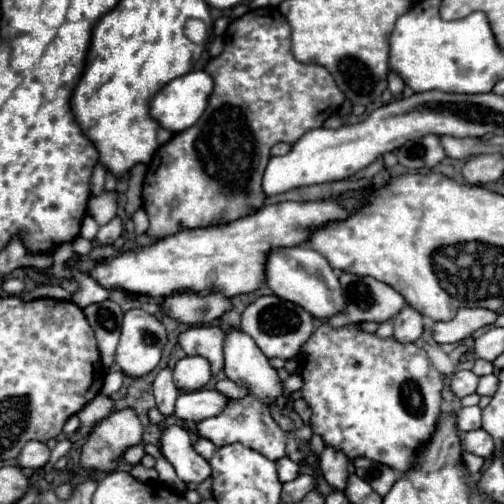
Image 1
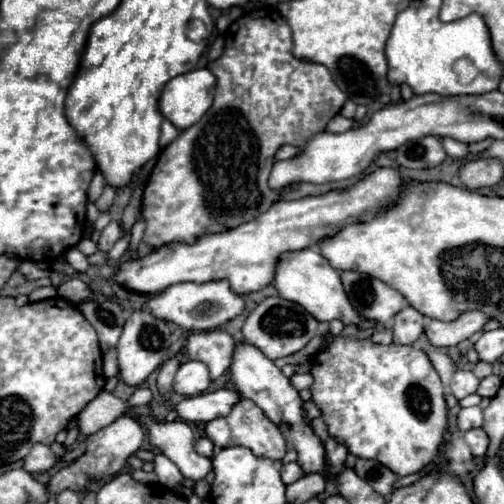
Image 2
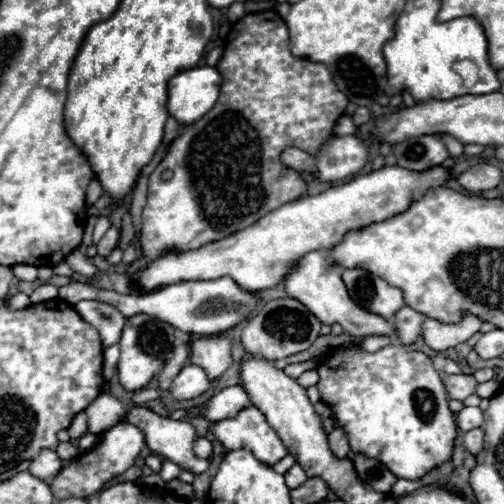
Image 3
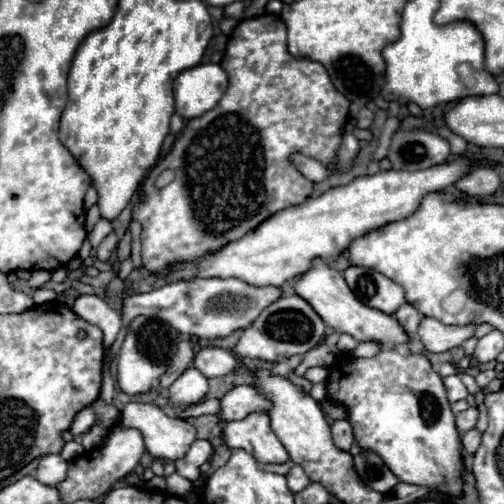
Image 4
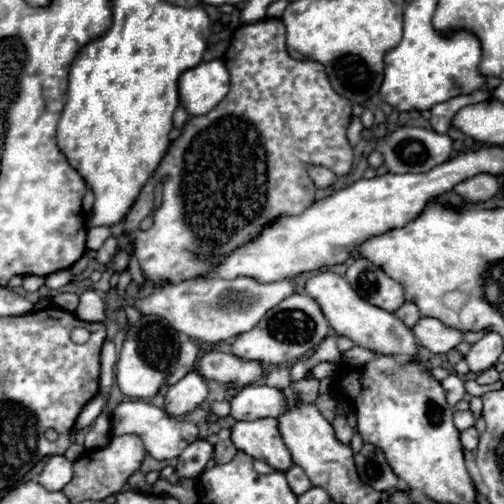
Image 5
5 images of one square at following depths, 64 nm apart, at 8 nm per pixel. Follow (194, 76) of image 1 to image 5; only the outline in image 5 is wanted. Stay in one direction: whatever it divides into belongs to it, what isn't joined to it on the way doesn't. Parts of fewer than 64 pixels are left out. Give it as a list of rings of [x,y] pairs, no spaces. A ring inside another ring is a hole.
[[[222,60],[202,62],[180,76],[180,102],[192,116],[210,112],[230,88],[230,74]]]

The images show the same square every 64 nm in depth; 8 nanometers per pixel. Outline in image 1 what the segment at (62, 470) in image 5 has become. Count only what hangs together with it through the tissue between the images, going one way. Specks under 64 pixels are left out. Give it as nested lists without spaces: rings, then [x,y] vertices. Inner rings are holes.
[[[34,440],[28,442],[28,444],[24,446],[24,452],[18,456],[20,466],[22,466],[22,468],[32,468],[32,470],[46,466],[48,460],[50,460],[50,450],[48,450],[48,446],[42,444],[42,442],[34,442]]]

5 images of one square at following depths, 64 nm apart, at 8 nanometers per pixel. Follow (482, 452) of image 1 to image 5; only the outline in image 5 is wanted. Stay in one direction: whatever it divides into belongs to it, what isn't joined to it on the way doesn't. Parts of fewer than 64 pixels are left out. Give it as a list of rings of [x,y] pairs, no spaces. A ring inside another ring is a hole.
[[[466,428],[464,432],[460,432],[460,442],[462,442],[464,450],[476,450],[476,446],[478,446],[478,432],[476,432],[476,428]]]

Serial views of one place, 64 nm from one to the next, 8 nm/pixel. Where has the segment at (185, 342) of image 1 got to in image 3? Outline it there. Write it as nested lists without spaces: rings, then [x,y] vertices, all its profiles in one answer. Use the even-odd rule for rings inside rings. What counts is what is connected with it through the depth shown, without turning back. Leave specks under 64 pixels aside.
[[[210,336],[210,338],[196,338],[192,342],[190,362],[204,368],[210,380],[222,376],[232,366],[232,352],[230,342],[224,336]]]

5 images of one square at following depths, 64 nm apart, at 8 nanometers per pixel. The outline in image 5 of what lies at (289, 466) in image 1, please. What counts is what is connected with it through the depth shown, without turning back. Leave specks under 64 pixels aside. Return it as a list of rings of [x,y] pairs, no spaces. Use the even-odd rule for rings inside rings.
[[[292,466],[288,472],[286,472],[286,478],[288,478],[288,484],[290,484],[290,490],[300,496],[304,492],[308,492],[312,488],[308,476],[304,474],[304,470],[300,466]]]

